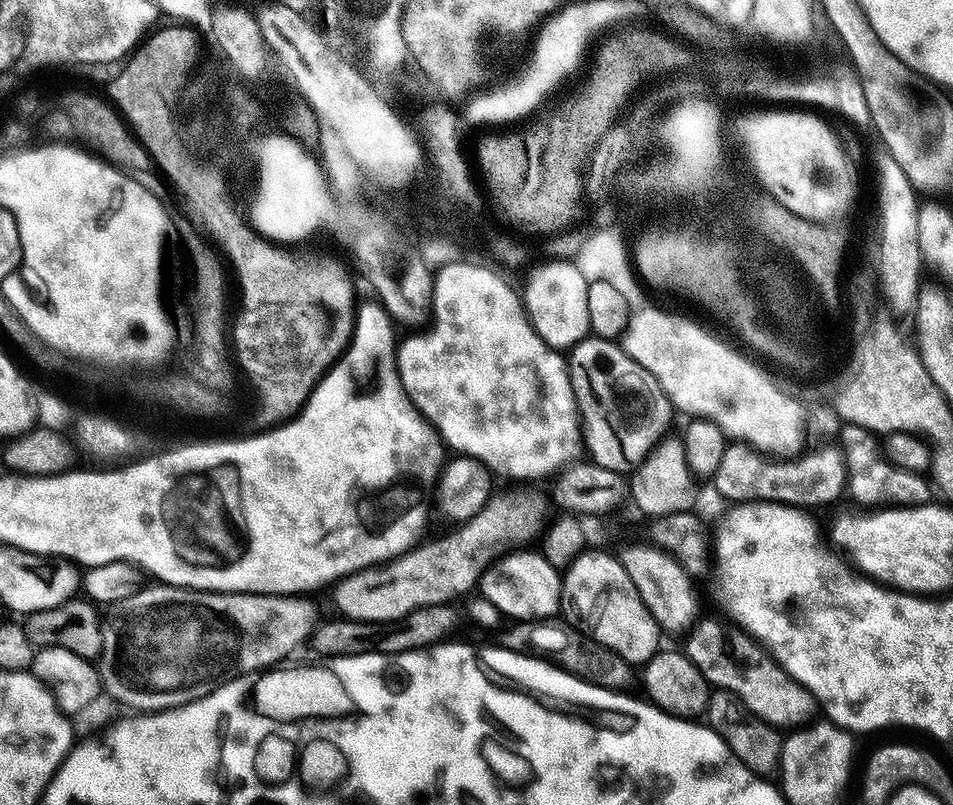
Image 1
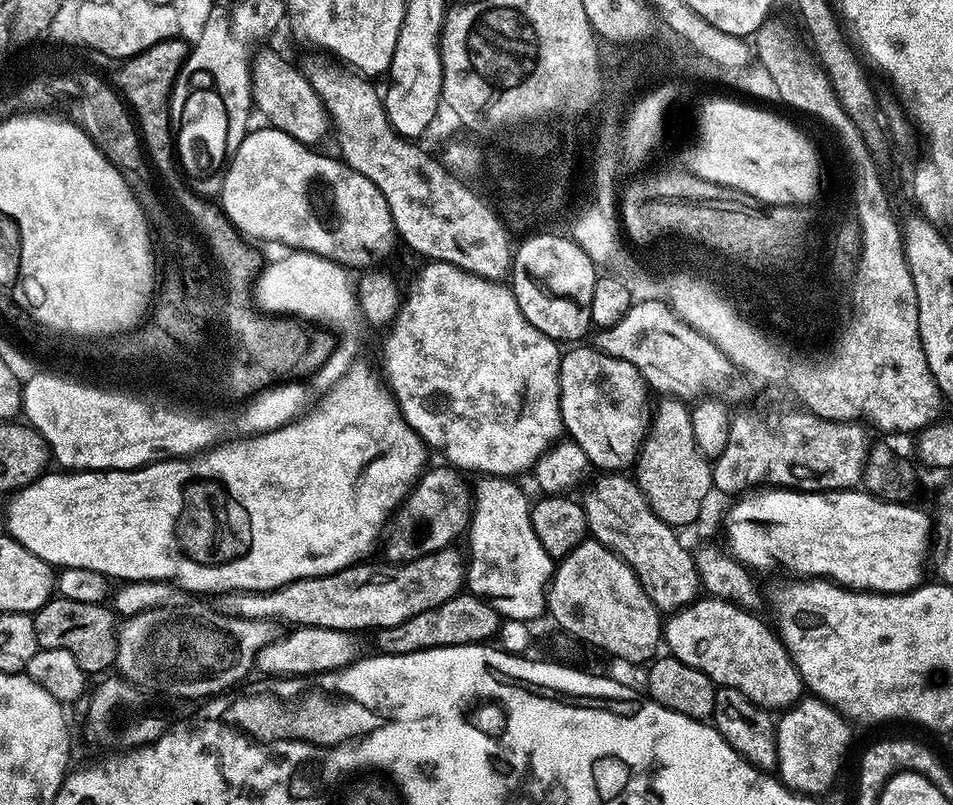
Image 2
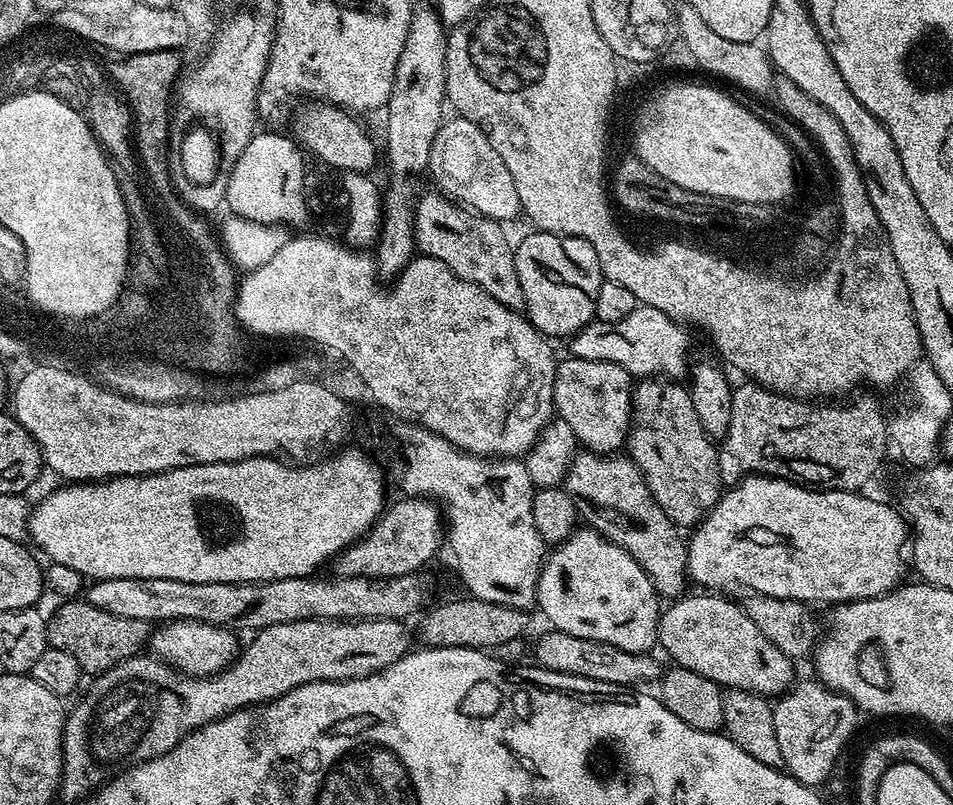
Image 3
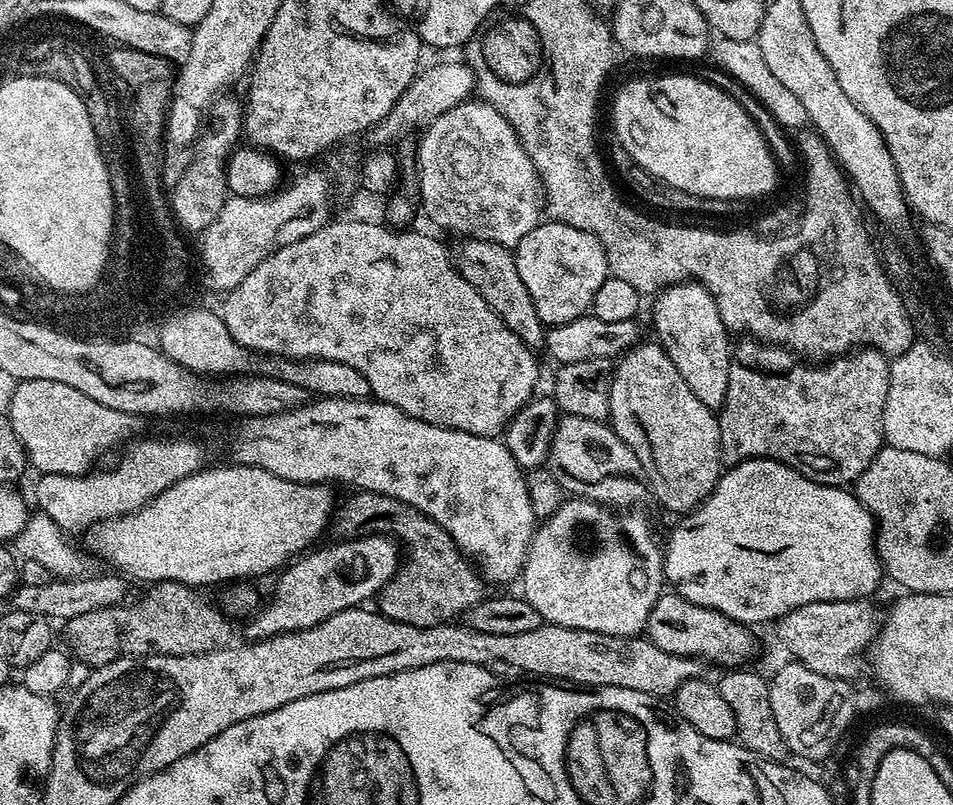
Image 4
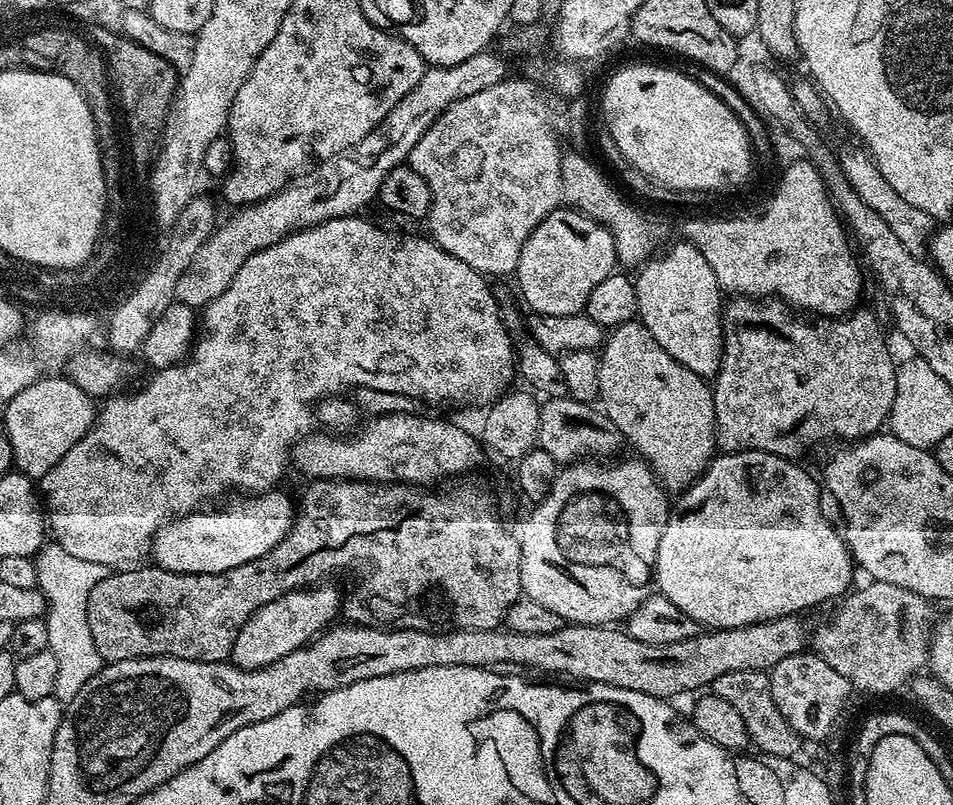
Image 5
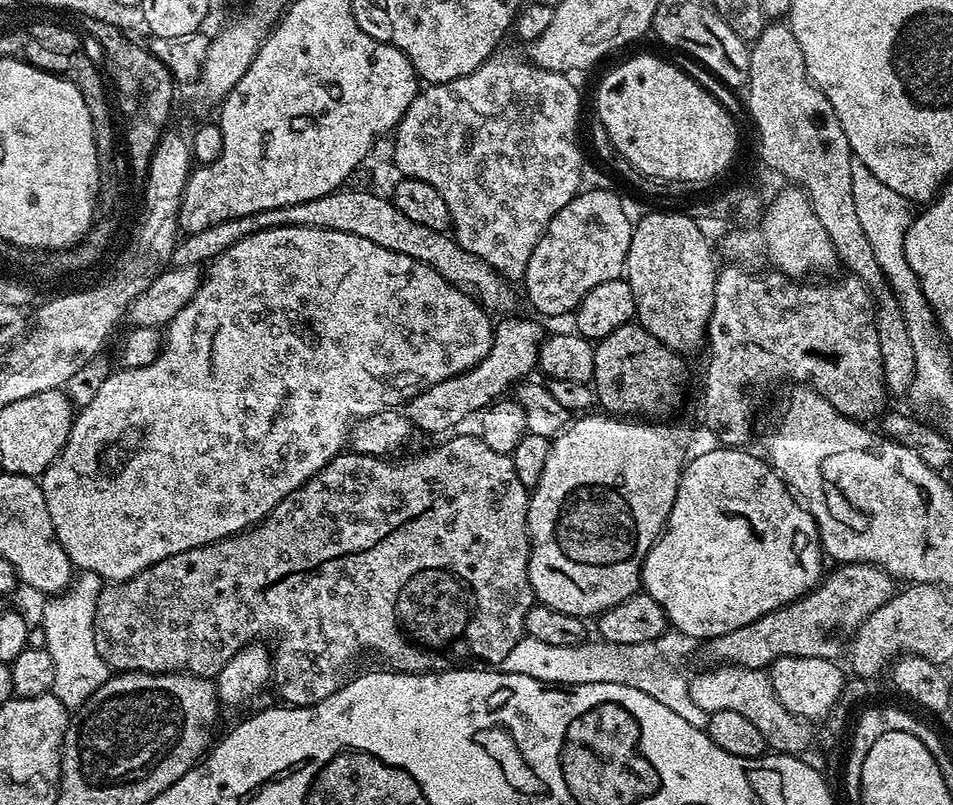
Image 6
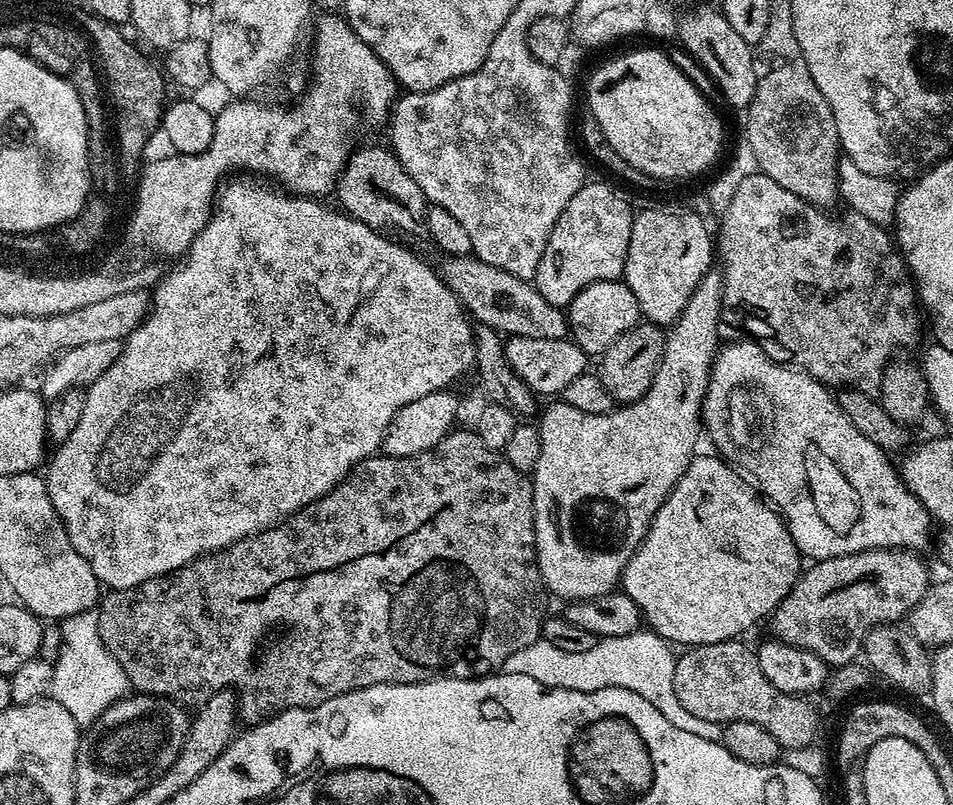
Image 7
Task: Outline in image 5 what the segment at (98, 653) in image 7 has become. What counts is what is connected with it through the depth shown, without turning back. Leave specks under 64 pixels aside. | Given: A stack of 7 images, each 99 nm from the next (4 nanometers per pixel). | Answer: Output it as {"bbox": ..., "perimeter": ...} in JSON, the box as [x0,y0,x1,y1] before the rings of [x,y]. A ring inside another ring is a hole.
{"bbox":[34,542,110,702],"perimeter":[[[54,542],[45,543],[34,559],[37,587],[46,601],[47,651],[58,658],[58,682],[54,682],[54,695],[57,700],[67,702],[73,700],[78,690],[82,690],[82,686],[86,686],[86,682],[90,682],[102,667],[94,638],[90,638],[88,599],[94,587],[109,576],[110,568],[104,563],[83,561]]]}

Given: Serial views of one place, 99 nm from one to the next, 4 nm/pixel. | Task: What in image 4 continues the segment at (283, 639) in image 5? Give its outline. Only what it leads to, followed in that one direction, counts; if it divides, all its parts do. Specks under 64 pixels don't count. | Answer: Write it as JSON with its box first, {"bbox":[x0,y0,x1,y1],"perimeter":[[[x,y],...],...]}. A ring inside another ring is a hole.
{"bbox":[243,534,402,642],"perimeter":[[[383,534],[371,536],[353,536],[341,540],[342,542],[330,547],[326,546],[311,549],[303,556],[297,557],[289,563],[280,573],[280,578],[272,592],[272,597],[265,599],[254,615],[247,621],[244,628],[243,639],[251,642],[254,640],[265,640],[278,634],[306,630],[310,626],[316,626],[326,618],[338,614],[347,608],[359,608],[368,599],[375,597],[394,578],[396,571],[400,569],[402,559],[402,548],[393,537]]]}

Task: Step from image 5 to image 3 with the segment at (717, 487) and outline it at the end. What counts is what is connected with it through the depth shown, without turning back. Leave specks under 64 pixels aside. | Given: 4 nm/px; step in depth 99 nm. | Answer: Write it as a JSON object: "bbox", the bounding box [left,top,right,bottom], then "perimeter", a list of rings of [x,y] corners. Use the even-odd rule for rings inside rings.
{"bbox":[687,476,910,606],"perimeter":[[[745,476],[739,484],[731,485],[717,500],[711,512],[695,525],[692,538],[687,541],[688,561],[687,579],[692,584],[701,584],[704,590],[728,590],[741,584],[769,601],[774,598],[783,600],[798,600],[813,602],[812,600],[829,600],[829,605],[835,606],[849,600],[867,600],[869,596],[883,596],[895,589],[900,580],[900,547],[905,547],[910,536],[910,528],[903,515],[895,507],[883,504],[880,500],[871,500],[860,492],[830,492],[817,490],[802,484],[794,484],[791,480],[778,480],[771,476]]]}

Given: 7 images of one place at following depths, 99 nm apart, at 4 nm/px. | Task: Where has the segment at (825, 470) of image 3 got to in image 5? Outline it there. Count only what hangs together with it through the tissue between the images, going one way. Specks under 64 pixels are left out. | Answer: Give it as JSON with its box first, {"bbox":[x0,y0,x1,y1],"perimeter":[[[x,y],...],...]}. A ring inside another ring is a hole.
{"bbox":[711,296,897,458],"perimeter":[[[736,296],[735,298],[723,305],[722,308],[722,323],[724,325],[724,353],[720,359],[720,368],[716,371],[714,383],[711,385],[712,401],[714,402],[714,418],[716,419],[716,446],[721,453],[727,454],[730,452],[769,452],[775,456],[787,456],[789,458],[800,458],[803,452],[811,450],[815,444],[824,444],[827,440],[840,440],[836,442],[855,442],[863,440],[865,436],[877,435],[885,427],[886,421],[891,414],[891,407],[894,406],[895,398],[895,382],[897,365],[892,362],[892,356],[888,353],[888,344],[884,341],[884,336],[880,333],[880,324],[876,321],[876,316],[872,312],[867,312],[864,306],[857,307],[855,310],[835,318],[805,318],[803,315],[797,314],[793,309],[789,308],[783,300],[779,298],[749,298],[747,296]]]}

